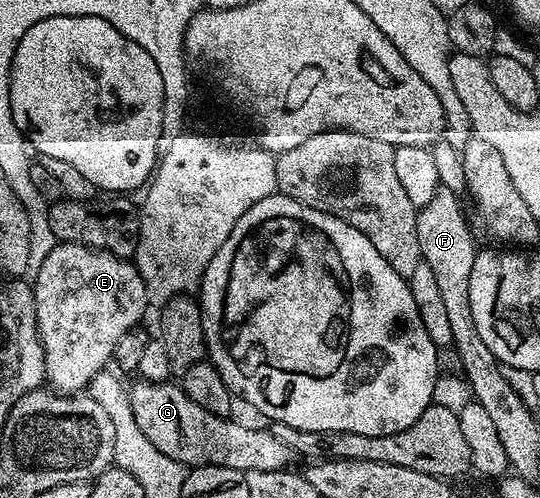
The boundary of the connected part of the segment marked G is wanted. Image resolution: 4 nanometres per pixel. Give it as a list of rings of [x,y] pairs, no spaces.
[[[135,380],[129,386],[131,395],[131,407],[133,416],[137,420],[137,428],[145,432],[149,444],[165,456],[183,463],[184,467],[194,468],[196,466],[220,466],[221,468],[233,468],[244,472],[273,472],[274,470],[285,470],[292,465],[291,461],[297,458],[297,452],[285,440],[277,440],[277,436],[271,434],[270,429],[258,430],[255,426],[246,426],[243,422],[234,422],[234,417],[214,414],[201,404],[197,404],[184,392],[182,385],[171,386],[170,381],[148,382],[146,380]]]

